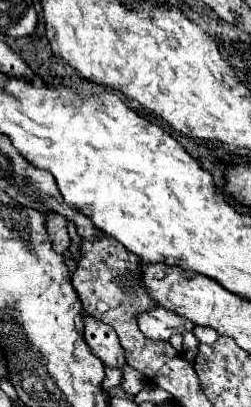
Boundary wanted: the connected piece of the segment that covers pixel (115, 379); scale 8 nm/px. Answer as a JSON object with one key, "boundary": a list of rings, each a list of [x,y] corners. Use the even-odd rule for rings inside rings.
{"boundary":[[[107,368],[105,380],[103,380],[105,390],[115,388],[115,386],[121,386],[121,378],[123,378],[123,370],[121,368]]]}

